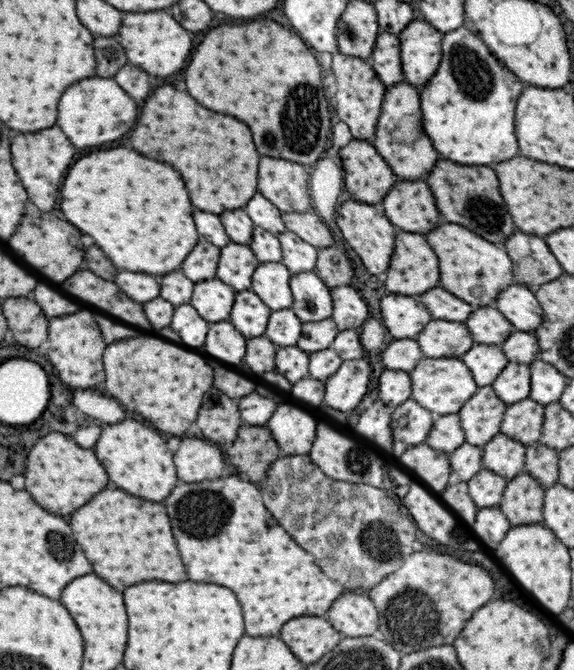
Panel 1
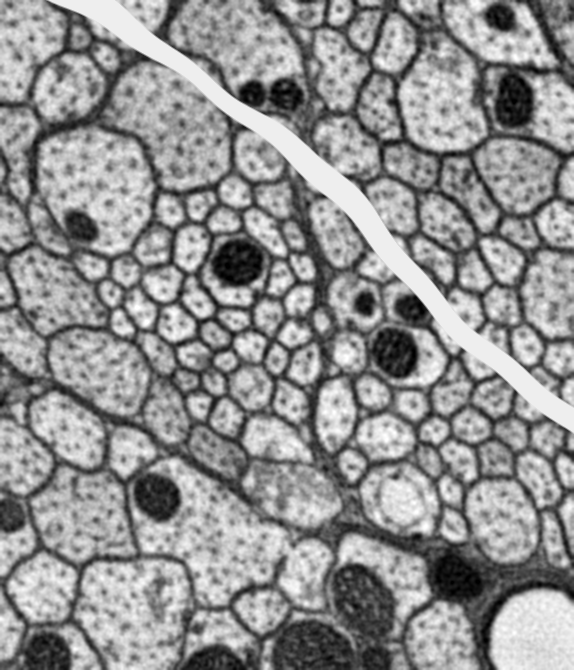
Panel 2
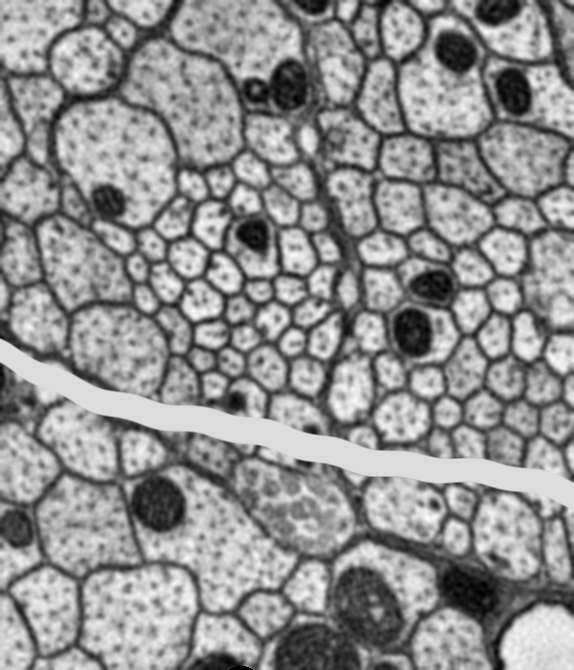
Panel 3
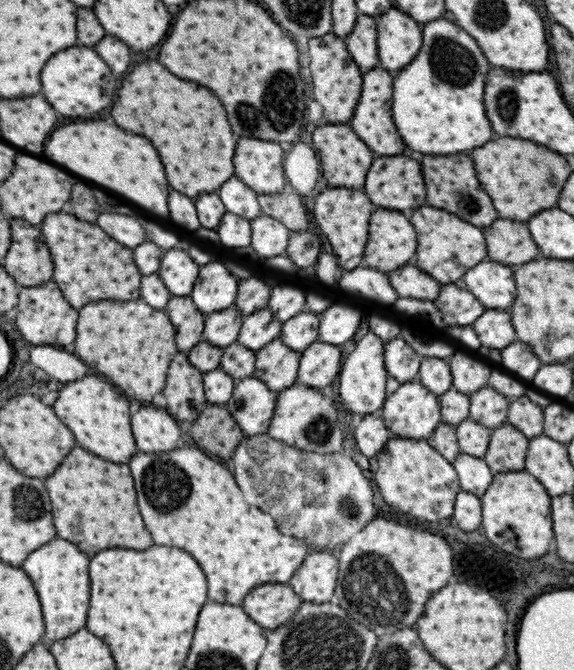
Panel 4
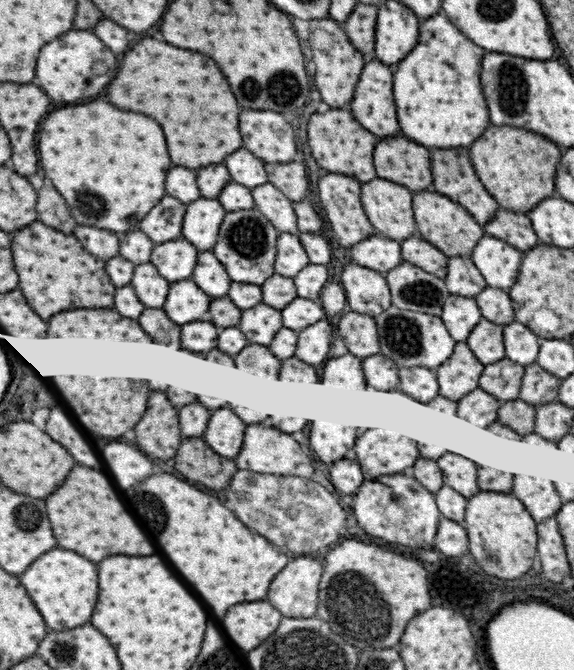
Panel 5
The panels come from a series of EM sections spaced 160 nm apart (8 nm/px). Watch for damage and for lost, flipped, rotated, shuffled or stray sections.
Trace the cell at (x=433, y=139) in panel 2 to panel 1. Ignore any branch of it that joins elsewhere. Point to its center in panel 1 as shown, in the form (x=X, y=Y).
(x=466, y=107)

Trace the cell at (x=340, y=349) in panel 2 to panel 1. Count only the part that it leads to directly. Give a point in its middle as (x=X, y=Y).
(x=393, y=387)

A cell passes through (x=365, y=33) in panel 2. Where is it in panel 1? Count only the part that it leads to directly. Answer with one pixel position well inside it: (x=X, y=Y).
(x=385, y=57)

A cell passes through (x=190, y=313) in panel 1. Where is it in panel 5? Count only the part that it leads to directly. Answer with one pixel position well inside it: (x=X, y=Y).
(x=151, y=290)

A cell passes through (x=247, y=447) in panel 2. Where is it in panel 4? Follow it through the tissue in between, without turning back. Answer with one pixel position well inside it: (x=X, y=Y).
(x=299, y=418)

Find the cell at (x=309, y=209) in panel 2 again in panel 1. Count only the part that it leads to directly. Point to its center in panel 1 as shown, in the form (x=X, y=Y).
(x=372, y=236)

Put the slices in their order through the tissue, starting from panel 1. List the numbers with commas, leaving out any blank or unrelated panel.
1, 4, 3, 5, 2

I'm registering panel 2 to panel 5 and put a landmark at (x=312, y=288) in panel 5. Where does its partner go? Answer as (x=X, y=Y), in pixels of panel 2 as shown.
(x=306, y=307)

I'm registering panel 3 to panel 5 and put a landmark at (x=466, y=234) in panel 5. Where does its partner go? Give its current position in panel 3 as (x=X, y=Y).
(x=473, y=222)

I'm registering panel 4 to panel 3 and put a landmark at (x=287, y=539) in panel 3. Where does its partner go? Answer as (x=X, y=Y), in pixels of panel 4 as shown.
(x=294, y=522)

